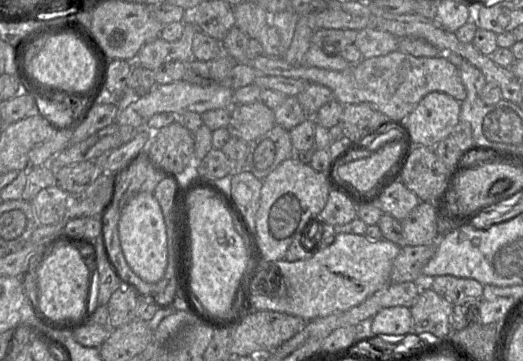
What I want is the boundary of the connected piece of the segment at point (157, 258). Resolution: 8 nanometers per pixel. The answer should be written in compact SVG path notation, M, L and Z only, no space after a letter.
M139 193L121 211L118 223L123 255L131 270L144 282L157 283L168 264L167 233L161 207L153 193Z

